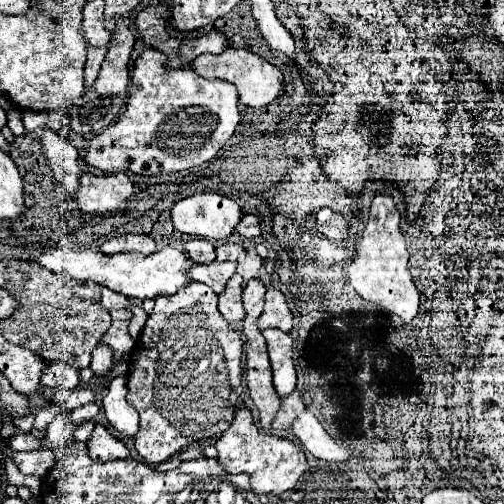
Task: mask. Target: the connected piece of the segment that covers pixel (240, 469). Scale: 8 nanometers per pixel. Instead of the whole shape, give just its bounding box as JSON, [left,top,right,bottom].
[215,407,307,495]

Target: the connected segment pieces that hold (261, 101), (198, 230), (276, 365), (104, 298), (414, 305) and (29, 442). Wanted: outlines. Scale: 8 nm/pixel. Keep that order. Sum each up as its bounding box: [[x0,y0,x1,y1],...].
[[193,47,283,107],[171,193,243,241],[265,329,295,397],[101,287,133,311],[349,195,419,321],[9,433,43,451]]

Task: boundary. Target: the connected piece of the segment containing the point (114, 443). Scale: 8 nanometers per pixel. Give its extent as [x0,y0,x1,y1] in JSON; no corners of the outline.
[89,423,129,461]

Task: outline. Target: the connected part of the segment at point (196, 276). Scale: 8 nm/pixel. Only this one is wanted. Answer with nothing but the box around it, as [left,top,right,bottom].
[189,261,235,293]

